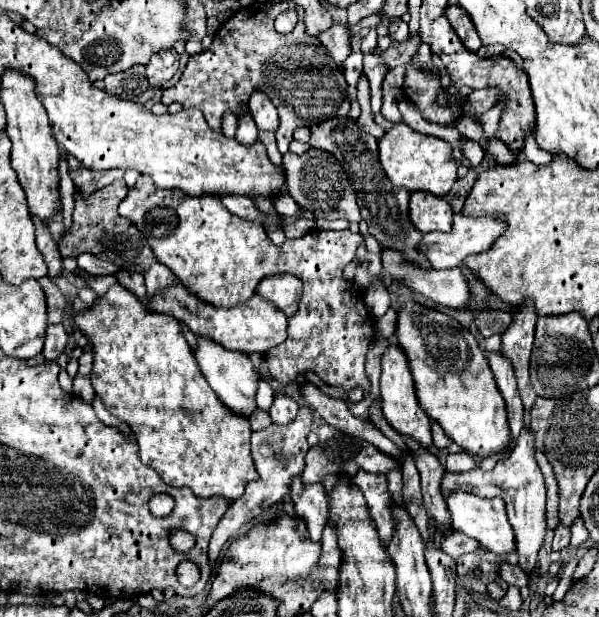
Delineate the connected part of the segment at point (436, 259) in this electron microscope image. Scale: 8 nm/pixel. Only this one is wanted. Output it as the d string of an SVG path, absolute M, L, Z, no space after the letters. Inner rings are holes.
M454 213L452 229L448 233L426 233L420 243L420 249L426 253L426 257L434 269L452 269L452 267L462 265L468 255L476 255L476 253L482 253L488 247L492 247L492 243L500 235L504 235L504 227L508 227L508 223L504 223L500 219L492 219L490 215L468 217L464 213Z

